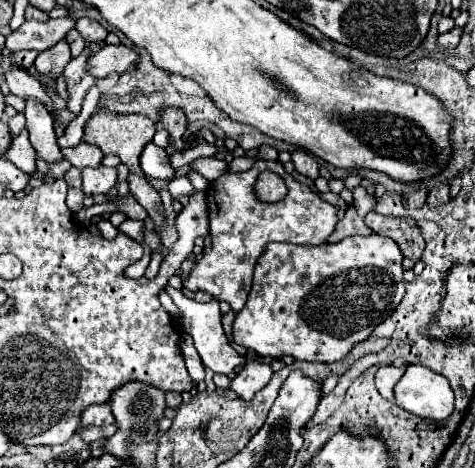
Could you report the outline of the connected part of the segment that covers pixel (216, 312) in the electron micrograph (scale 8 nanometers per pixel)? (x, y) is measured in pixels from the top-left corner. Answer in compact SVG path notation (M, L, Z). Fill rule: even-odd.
M170 285L166 287L166 293L172 297L172 301L176 303L176 307L182 311L182 325L184 325L184 331L194 339L194 347L198 349L200 357L202 357L202 363L206 369L214 371L214 373L232 373L234 369L242 365L246 359L242 355L238 355L234 351L234 347L230 345L224 329L222 329L222 315L220 315L220 309L218 309L218 301L210 301L210 303L196 303L194 299L188 299L182 291L178 289L172 289Z

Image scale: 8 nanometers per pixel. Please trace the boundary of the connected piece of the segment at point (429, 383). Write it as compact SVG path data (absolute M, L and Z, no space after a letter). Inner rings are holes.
M408 365L404 377L394 387L394 399L398 405L422 419L430 421L446 421L454 411L454 391L444 375L424 367L424 365Z

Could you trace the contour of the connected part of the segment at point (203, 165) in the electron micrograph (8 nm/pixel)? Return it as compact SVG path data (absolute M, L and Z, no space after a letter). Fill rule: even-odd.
M206 157L206 159L194 159L194 161L190 163L190 167L192 167L192 171L200 173L200 175L206 177L208 181L216 181L220 175L226 173L228 163L226 163L226 161L218 161L218 159L214 159L214 157Z

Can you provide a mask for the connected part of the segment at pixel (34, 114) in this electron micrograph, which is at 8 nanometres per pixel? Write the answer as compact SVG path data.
M26 99L24 117L26 117L26 129L30 133L30 143L36 155L46 163L64 161L60 147L56 143L56 135L52 127L54 121L52 121L52 115L46 111L46 107L34 99Z

